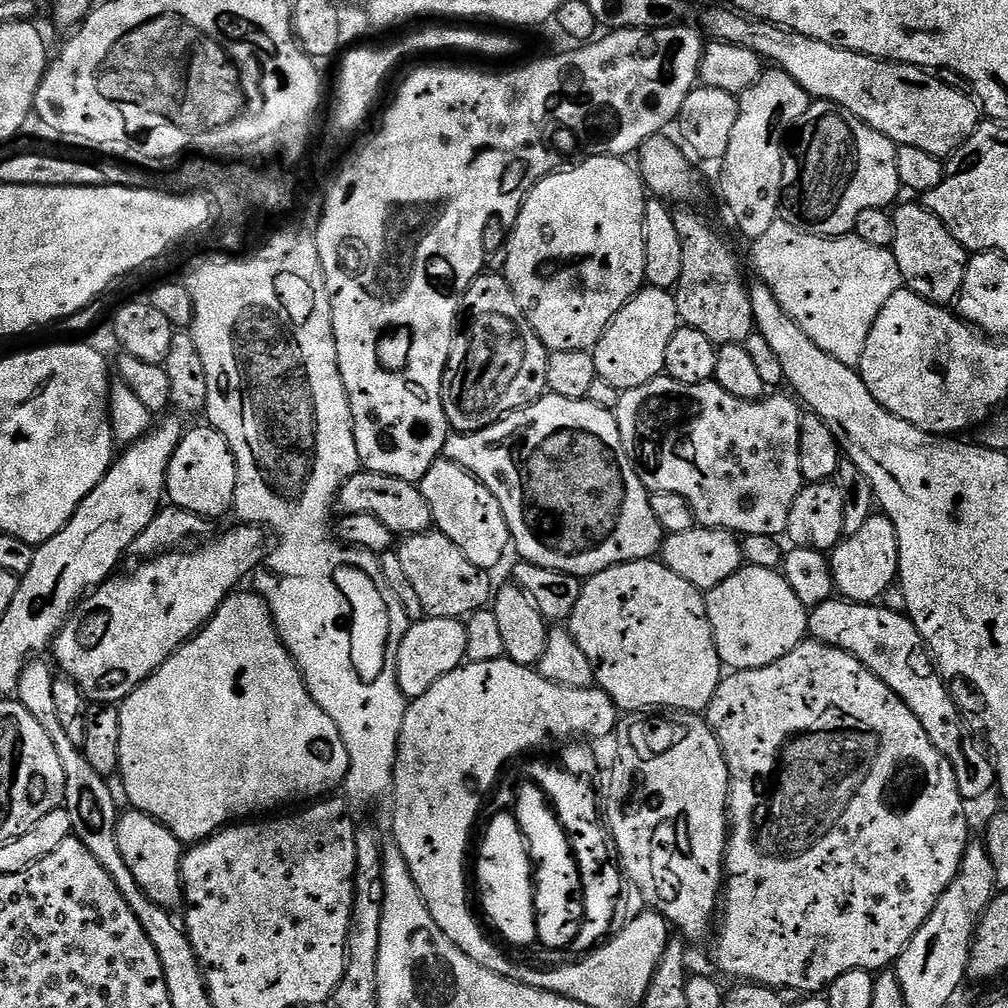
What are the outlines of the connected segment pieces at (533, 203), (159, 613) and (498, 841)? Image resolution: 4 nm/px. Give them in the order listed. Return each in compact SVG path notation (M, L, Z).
M590 156L572 166L576 168L557 170L532 187L516 215L502 272L549 353L595 349L608 323L645 287L644 211L648 200L640 172L628 163L618 156Z
M243 522L235 526L237 528L221 536L219 533L195 550L166 552L163 556L137 563L129 576L113 575L77 604L54 641L55 663L58 668L60 663L59 671L77 684L93 705L119 705L139 684L159 670L180 645L191 640L207 624L218 606L241 587L240 579L247 572L255 573L263 565L270 551L265 529Z
M499 811L497 813L498 816L494 817L492 821L488 824L488 829L484 832L484 841L480 844L480 857L476 860L476 876L474 872L474 880L480 883L480 904L484 907L484 912L488 915L488 920L493 924L494 927L497 928L499 934L510 944L514 946L530 946L533 935L537 933L535 929L534 922L536 921L536 912L533 910L533 880L532 880L532 859L529 853L527 852L527 848L525 843L522 841L522 837L517 835L516 827L513 827L512 817L509 816L507 812Z

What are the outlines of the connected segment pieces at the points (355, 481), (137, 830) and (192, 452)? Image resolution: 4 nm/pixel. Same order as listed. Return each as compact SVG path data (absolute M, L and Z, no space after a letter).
M355 472L340 487L338 508L346 516L370 514L370 518L378 518L378 522L382 522L393 534L399 534L401 537L427 532L433 527L430 502L426 502L419 483L377 472Z
M135 810L121 811L116 822L118 850L122 853L122 862L130 874L134 874L138 886L159 908L176 910L184 903L184 885L180 878L180 862L184 859L185 845L180 843L162 822L150 818Z
M211 426L203 427L189 427L185 431L178 450L174 450L174 454L168 463L168 474L164 478L164 487L167 499L175 507L205 518L217 518L216 516L224 516L227 512L229 515L236 503L236 459L226 442L226 438L219 430Z

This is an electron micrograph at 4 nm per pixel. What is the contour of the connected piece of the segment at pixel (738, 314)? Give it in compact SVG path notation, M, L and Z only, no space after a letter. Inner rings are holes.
M679 212L674 215L674 226L678 226L678 238L682 238L682 278L676 284L674 295L680 324L700 331L710 342L721 344L743 344L754 334L754 310L750 302L750 284L744 281L740 260L732 244L707 220L696 212Z

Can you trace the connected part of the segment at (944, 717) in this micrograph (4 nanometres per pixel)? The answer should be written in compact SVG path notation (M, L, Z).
M833 598L809 611L808 636L858 658L862 666L882 678L882 682L886 682L886 686L890 686L890 690L914 710L914 718L922 722L922 730L930 734L930 742L938 746L940 753L950 762L958 782L958 794L964 801L980 800L991 788L993 791L997 787L993 761L981 745L980 749L968 737L965 717L957 708L947 684L940 679L924 639L903 611L892 611L879 603L854 604L843 598Z

